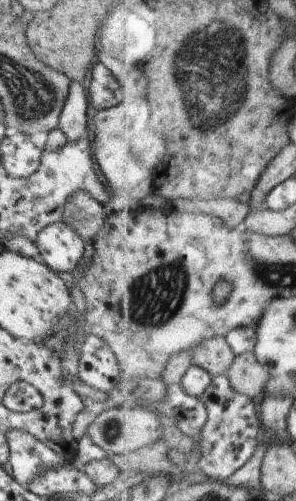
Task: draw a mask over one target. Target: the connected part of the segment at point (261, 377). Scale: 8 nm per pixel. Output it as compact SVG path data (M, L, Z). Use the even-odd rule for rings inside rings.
M255 352L237 355L228 375L236 390L252 398L265 392L271 379L269 369L260 362Z

